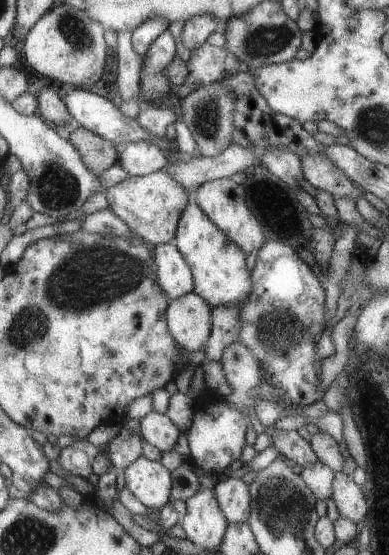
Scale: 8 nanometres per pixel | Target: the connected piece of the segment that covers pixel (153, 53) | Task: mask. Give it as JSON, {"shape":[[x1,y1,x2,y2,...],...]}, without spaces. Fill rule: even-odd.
{"shape":[[169,29,151,43,146,52,140,82,141,93,144,94,143,102,154,101,170,91,173,84,164,75,164,70,176,57,175,50,175,40]]}

